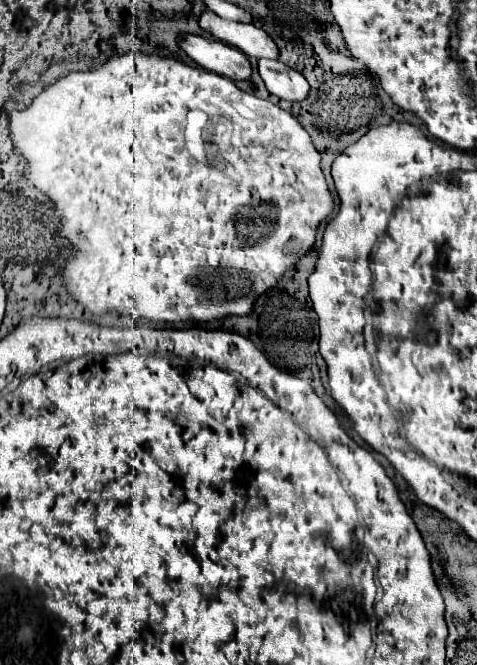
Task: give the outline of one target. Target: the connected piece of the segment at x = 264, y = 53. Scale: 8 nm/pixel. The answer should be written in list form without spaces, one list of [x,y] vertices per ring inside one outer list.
[[[208,9],[200,15],[198,23],[212,37],[216,37],[222,43],[228,43],[232,47],[238,47],[242,53],[246,53],[250,57],[278,59],[276,43],[266,35],[264,29],[258,29],[252,23],[226,21],[226,19],[218,17],[214,11],[208,11]]]

